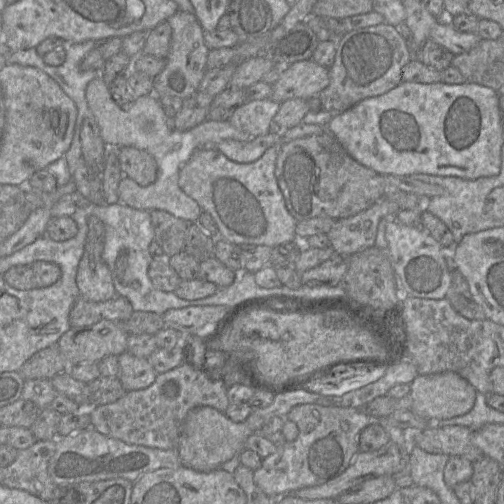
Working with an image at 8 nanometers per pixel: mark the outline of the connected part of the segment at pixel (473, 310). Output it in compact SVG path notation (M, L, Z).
M451 267L451 285L446 298L454 310L469 320L485 320L486 315L474 300L469 285L462 274Z

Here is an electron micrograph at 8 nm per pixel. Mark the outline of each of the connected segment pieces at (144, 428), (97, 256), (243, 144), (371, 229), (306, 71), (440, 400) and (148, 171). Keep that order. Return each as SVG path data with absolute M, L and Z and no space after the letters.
M184 362L177 368L163 374L158 374L154 383L148 388L128 391L123 397L113 403L89 408L90 428L127 444L162 450L178 450L181 427L188 412L198 406L210 406L225 413L230 406L227 391L228 388L223 380L211 379L204 371L189 365L188 362Z
M90 217L76 283L80 297L92 302L104 302L117 295L109 268L102 259L104 236L103 223Z
M271 131L249 141L224 140L217 144L215 149L234 162L252 163L258 160L268 148L279 147L283 143L281 133Z
M381 198L369 208L347 218L334 222L327 233L335 254L350 255L375 246L378 224L386 216L396 216L399 205L386 198Z
M312 59L289 65L273 85L271 99L278 103L300 98L308 101L318 96L330 83L329 69Z
M459 374L418 375L410 383L411 411L430 421L461 416L474 406L477 390Z
M121 147L117 150L123 176L131 178L143 187L156 181L157 163L151 154L134 147Z

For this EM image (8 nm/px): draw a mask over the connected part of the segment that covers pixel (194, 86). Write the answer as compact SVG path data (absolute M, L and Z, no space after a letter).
M178 10L166 21L172 30L170 48L165 58L163 70L153 78L153 93L162 96L175 96L183 100L198 90L206 72L209 49L204 42L204 30L194 13Z

